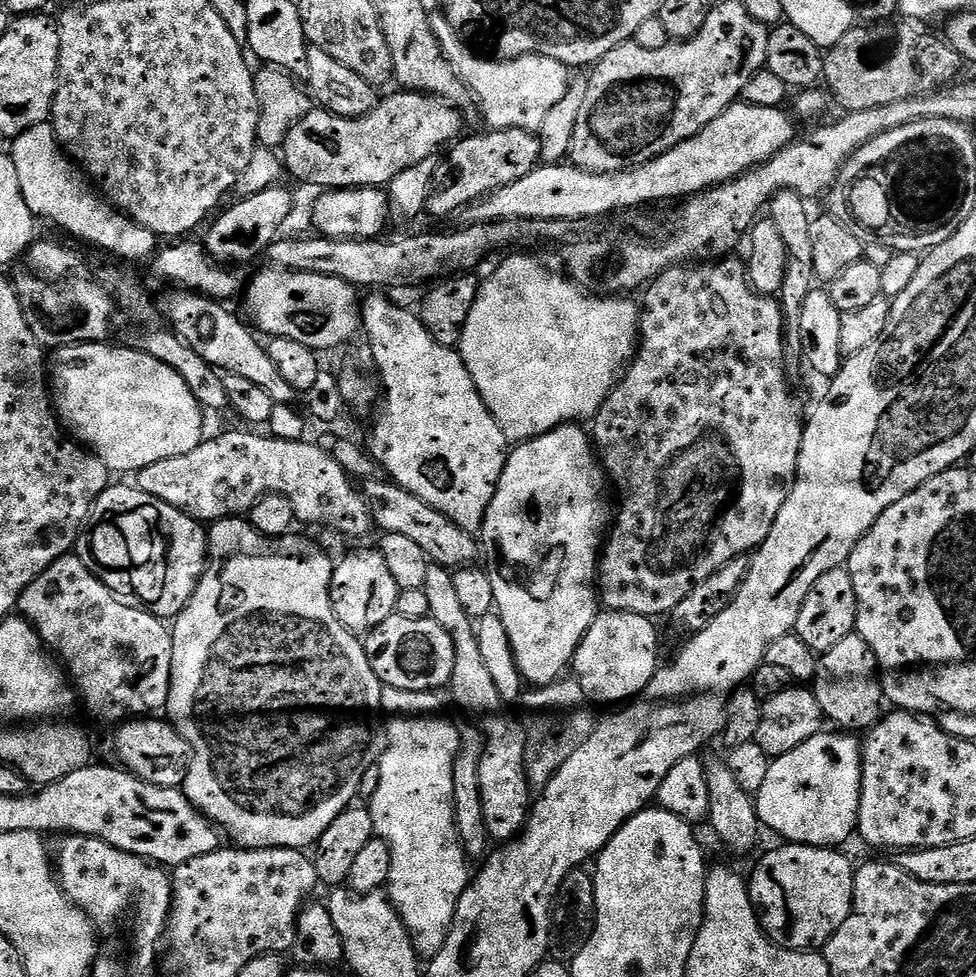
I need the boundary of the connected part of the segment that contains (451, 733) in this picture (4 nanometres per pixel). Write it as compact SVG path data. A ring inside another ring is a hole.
M384 688L382 706L388 715L386 747L384 755L378 761L378 790L374 790L370 801L376 836L385 840L392 851L386 895L402 922L408 927L412 941L416 943L417 952L424 958L437 956L444 949L444 943L456 917L458 898L462 898L470 883L470 860L460 842L460 835L456 832L454 810L454 762L460 749L460 735L456 724L448 721L446 717L424 716L439 706L438 697L436 694Z

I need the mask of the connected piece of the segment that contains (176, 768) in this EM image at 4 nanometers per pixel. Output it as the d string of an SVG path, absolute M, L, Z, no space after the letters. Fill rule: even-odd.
M133 718L115 729L112 748L120 759L117 760L119 767L154 786L183 789L190 763L188 743L167 719L156 719L160 718Z

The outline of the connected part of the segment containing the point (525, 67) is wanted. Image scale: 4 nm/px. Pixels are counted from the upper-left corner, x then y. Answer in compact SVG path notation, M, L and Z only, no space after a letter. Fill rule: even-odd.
M437 19L434 31L437 38L440 39L440 47L462 69L462 79L470 89L474 100L476 96L477 102L480 103L480 112L484 115L484 120L488 123L485 125L489 129L539 130L542 126L542 118L550 114L550 109L554 105L562 102L562 94L566 94L570 83L570 69L567 64L545 56L520 56L516 60L495 58L479 60L475 56L477 55L475 51L472 53L464 49L465 41L461 39L457 29L453 28L447 19Z

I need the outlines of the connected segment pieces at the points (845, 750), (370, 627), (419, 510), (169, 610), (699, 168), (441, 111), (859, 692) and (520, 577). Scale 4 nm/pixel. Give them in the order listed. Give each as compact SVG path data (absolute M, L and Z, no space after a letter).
M822 730L814 738L810 738L806 742L802 742L802 746L798 746L798 750L790 750L790 754L782 754L772 760L770 771L766 773L765 780L762 781L762 790L758 790L754 794L756 801L756 813L760 819L761 825L765 829L768 828L772 832L777 832L784 842L791 842L794 844L812 844L816 848L830 848L833 846L844 846L851 836L856 832L856 819L858 818L858 806L860 805L860 787L862 786L862 766L860 765L860 758L862 755L862 744L859 739L855 740L855 735L845 734L840 730Z
M375 547L360 548L349 556L335 561L332 569L332 584L328 587L334 606L334 614L346 630L357 634L372 632L386 618L394 615L400 587L394 582L390 570L386 567L386 558Z
M388 478L383 479L368 480L365 484L362 484L364 500L368 504L368 509L372 512L373 525L377 529L380 528L379 531L381 533L393 532L394 534L403 534L406 538L411 538L413 542L418 542L418 546L422 546L422 550L426 550L429 561L442 568L455 570L471 565L475 561L472 559L476 556L476 544L478 548L478 540L473 533L468 532L462 526L458 526L450 518L446 518L446 514L434 510L434 506L422 502L422 498L410 494L401 484L397 484Z
M115 484L105 488L93 504L92 512L74 545L75 555L117 596L135 602L155 616L175 618L190 602L208 567L208 533L205 525L196 517L146 494L138 486L127 488L124 484Z
M737 102L718 114L714 122L710 122L694 138L686 138L686 142L678 142L666 154L654 158L636 168L627 168L625 172L587 172L584 168L577 168L571 162L559 164L541 163L526 178L518 178L518 182L510 182L510 186L502 186L494 190L483 200L476 201L467 209L467 219L473 224L485 224L491 220L527 219L527 220L596 220L599 216L608 216L611 212L620 212L623 208L640 210L643 204L656 204L659 200L676 200L695 196L696 193L727 184L735 180L744 172L765 164L771 156L781 152L786 145L797 139L798 131L792 125L784 108L767 108Z
M396 90L385 100L383 97L365 116L335 116L313 110L290 130L282 149L284 164L294 179L313 184L316 190L380 188L402 170L451 145L461 135L460 111L441 97L407 90Z
M855 634L842 638L842 642L838 642L838 646L834 646L830 651L823 653L819 657L816 665L814 691L818 698L818 706L822 706L825 717L831 723L833 720L836 723L833 725L837 729L856 730L852 728L864 728L863 730L868 730L877 723L878 717L881 715L880 704L882 705L882 689L880 687L876 659L870 650L870 646L866 646L863 638Z
M561 424L560 427L550 430L546 434L526 440L523 444L515 445L508 453L508 461L502 470L502 478L496 487L494 498L484 515L482 529L482 544L488 547L488 560L492 565L487 565L486 571L492 577L494 586L495 611L502 618L506 632L510 634L510 646L514 650L516 665L520 675L532 686L547 686L555 684L569 671L572 659L576 656L578 646L596 621L598 615L598 557L602 552L602 537L610 528L610 512L608 516L608 500L604 497L604 484L606 473L594 451L593 441L589 433L576 424Z

